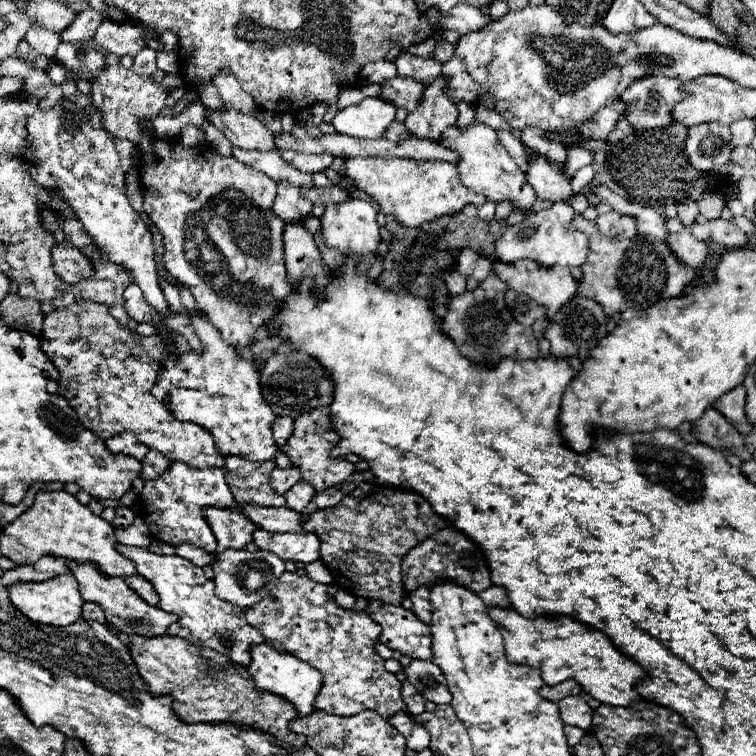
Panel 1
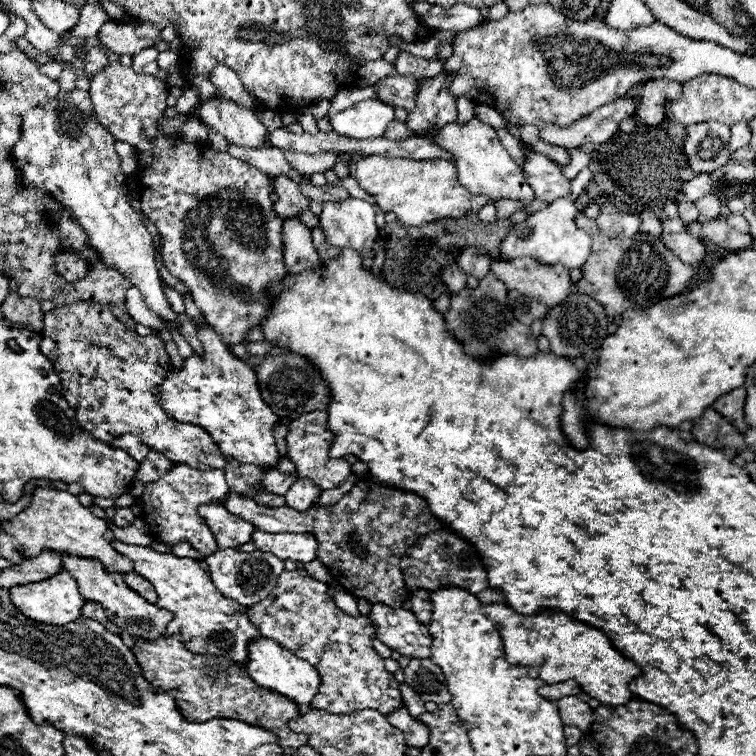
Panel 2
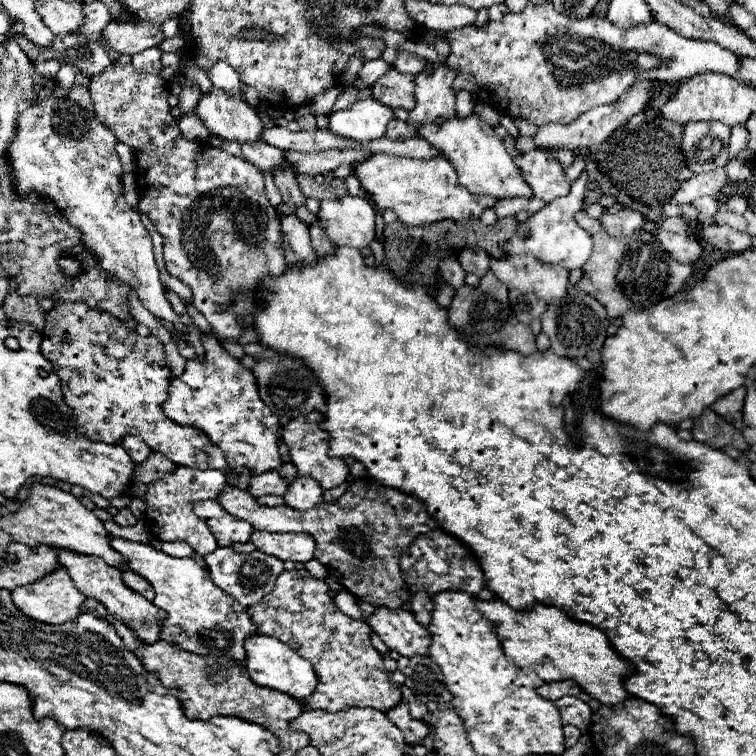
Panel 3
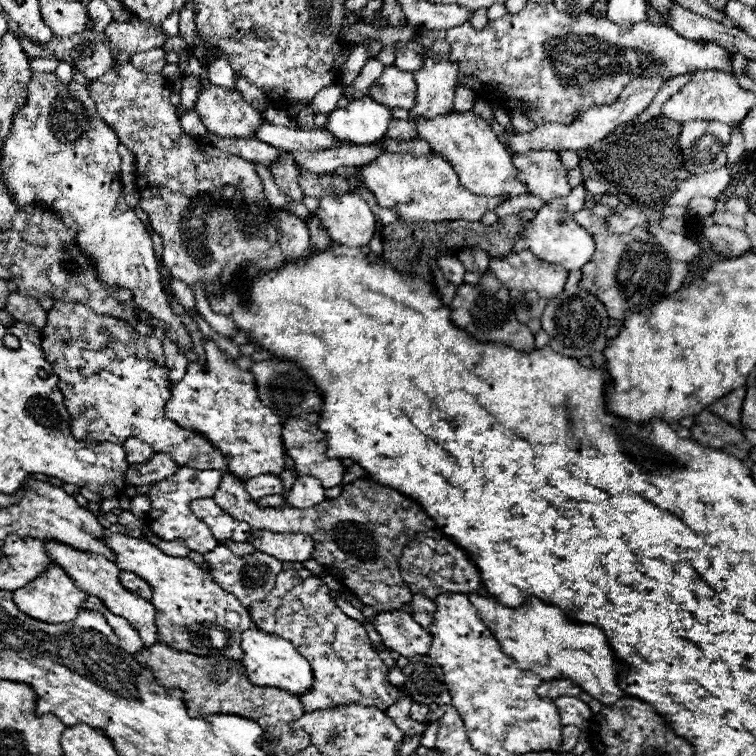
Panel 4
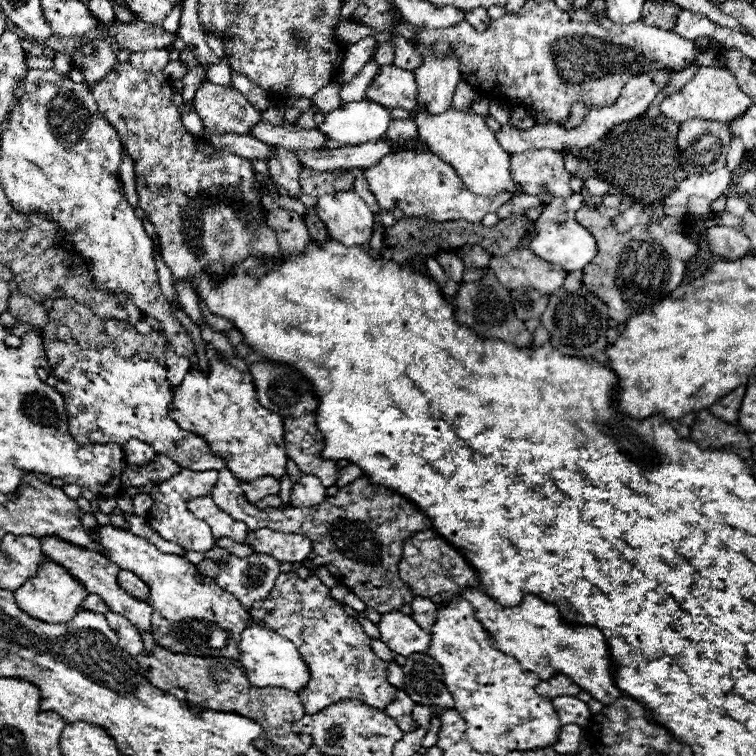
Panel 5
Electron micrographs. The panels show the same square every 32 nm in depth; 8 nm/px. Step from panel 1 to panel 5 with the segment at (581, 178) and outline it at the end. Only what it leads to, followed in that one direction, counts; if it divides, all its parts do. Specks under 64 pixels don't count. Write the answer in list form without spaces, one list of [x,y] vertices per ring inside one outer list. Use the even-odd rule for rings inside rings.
[[[574,194],[570,198],[554,198],[550,204],[546,204],[546,210],[536,220],[538,234],[530,240],[532,252],[552,264],[562,266],[566,272],[584,270],[596,256],[596,238],[574,220],[574,212],[582,206],[584,198],[582,194]]]

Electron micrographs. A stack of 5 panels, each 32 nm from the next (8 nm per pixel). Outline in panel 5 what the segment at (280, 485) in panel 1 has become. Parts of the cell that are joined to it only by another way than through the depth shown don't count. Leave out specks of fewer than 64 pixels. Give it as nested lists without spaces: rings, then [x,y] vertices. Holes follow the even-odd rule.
[[[264,476],[264,478],[258,478],[258,480],[254,480],[254,482],[244,482],[242,488],[244,488],[244,496],[246,496],[246,500],[254,504],[254,502],[260,500],[262,496],[278,494],[280,484],[278,484],[274,478]]]

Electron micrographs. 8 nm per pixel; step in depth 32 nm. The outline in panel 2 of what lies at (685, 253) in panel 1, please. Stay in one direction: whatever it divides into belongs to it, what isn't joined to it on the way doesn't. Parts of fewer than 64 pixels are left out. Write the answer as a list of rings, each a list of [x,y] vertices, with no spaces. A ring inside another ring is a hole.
[[[662,232],[662,242],[676,258],[680,258],[684,264],[690,266],[696,266],[706,254],[704,244],[698,238],[690,236],[688,232],[680,232],[680,234]]]

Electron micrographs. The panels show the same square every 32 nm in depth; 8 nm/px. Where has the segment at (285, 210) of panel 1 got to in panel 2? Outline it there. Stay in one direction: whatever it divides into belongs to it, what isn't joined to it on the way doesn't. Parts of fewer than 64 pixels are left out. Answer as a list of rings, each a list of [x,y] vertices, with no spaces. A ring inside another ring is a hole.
[[[278,176],[274,180],[274,188],[278,192],[278,202],[274,204],[274,210],[280,218],[298,216],[302,208],[308,208],[308,200],[300,192],[298,184],[288,180],[288,176]]]

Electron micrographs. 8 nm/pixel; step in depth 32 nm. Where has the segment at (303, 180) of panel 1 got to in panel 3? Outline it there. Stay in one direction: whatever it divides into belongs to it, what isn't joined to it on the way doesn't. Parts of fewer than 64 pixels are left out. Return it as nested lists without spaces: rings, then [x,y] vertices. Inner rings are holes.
[[[224,140],[222,142],[222,150],[248,160],[250,164],[256,164],[256,168],[264,168],[264,170],[274,170],[276,166],[284,164],[284,154],[278,148],[272,148],[264,142],[260,144],[240,144],[240,142],[232,142],[232,140]]]

